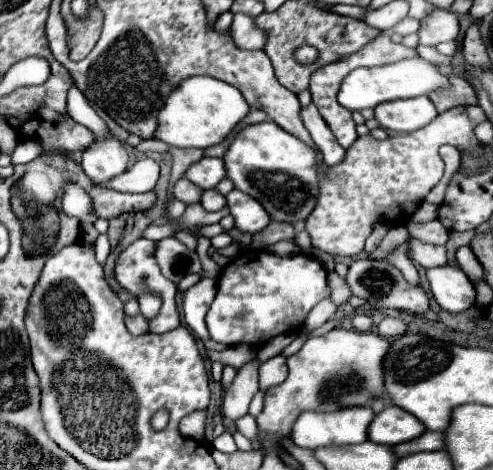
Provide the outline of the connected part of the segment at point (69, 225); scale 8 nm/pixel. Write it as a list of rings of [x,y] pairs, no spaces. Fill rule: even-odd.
[[[56,197],[52,205],[58,205],[58,215],[60,215],[60,233],[58,233],[56,247],[62,249],[66,245],[72,245],[72,243],[80,241],[80,225],[78,225],[78,219],[72,219],[72,217],[66,217],[64,215],[64,211],[60,209],[60,197]]]

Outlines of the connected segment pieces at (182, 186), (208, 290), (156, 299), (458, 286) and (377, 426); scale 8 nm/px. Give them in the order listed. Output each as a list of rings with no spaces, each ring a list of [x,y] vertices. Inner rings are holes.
[[[182,177],[182,179],[178,179],[178,181],[174,183],[172,193],[174,193],[174,197],[176,197],[176,199],[184,201],[186,205],[200,201],[200,195],[202,195],[202,191],[200,191],[194,183],[190,183],[186,177]]]
[[[202,277],[196,285],[184,291],[184,307],[182,307],[184,319],[192,329],[192,333],[202,341],[210,339],[204,317],[214,301],[214,295],[216,295],[216,279],[208,279],[208,277]]]
[[[144,291],[144,293],[140,293],[140,295],[138,295],[138,301],[140,301],[140,313],[142,313],[146,319],[152,319],[152,317],[158,313],[160,305],[162,305],[162,297],[160,297],[158,293],[154,293],[154,291]]]
[[[444,265],[428,269],[428,281],[436,303],[448,313],[462,313],[476,301],[474,285],[458,267]]]
[[[388,405],[384,411],[380,411],[370,427],[368,427],[368,439],[372,443],[380,445],[396,445],[404,441],[412,441],[420,437],[426,431],[426,427],[410,413],[396,405]]]

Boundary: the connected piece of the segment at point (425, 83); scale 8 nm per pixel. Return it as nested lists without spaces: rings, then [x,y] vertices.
[[[404,59],[404,61],[382,65],[382,67],[354,69],[340,85],[338,103],[350,111],[362,111],[362,109],[374,109],[376,105],[386,103],[386,101],[420,97],[446,85],[448,85],[448,79],[436,69],[434,63],[426,59]]]

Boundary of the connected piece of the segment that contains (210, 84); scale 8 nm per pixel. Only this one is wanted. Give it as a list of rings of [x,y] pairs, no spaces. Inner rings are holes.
[[[190,77],[184,79],[166,99],[166,105],[160,109],[158,115],[158,129],[154,133],[154,139],[164,141],[170,147],[212,147],[220,143],[232,129],[238,125],[246,113],[250,111],[250,105],[244,101],[244,95],[214,77]]]

